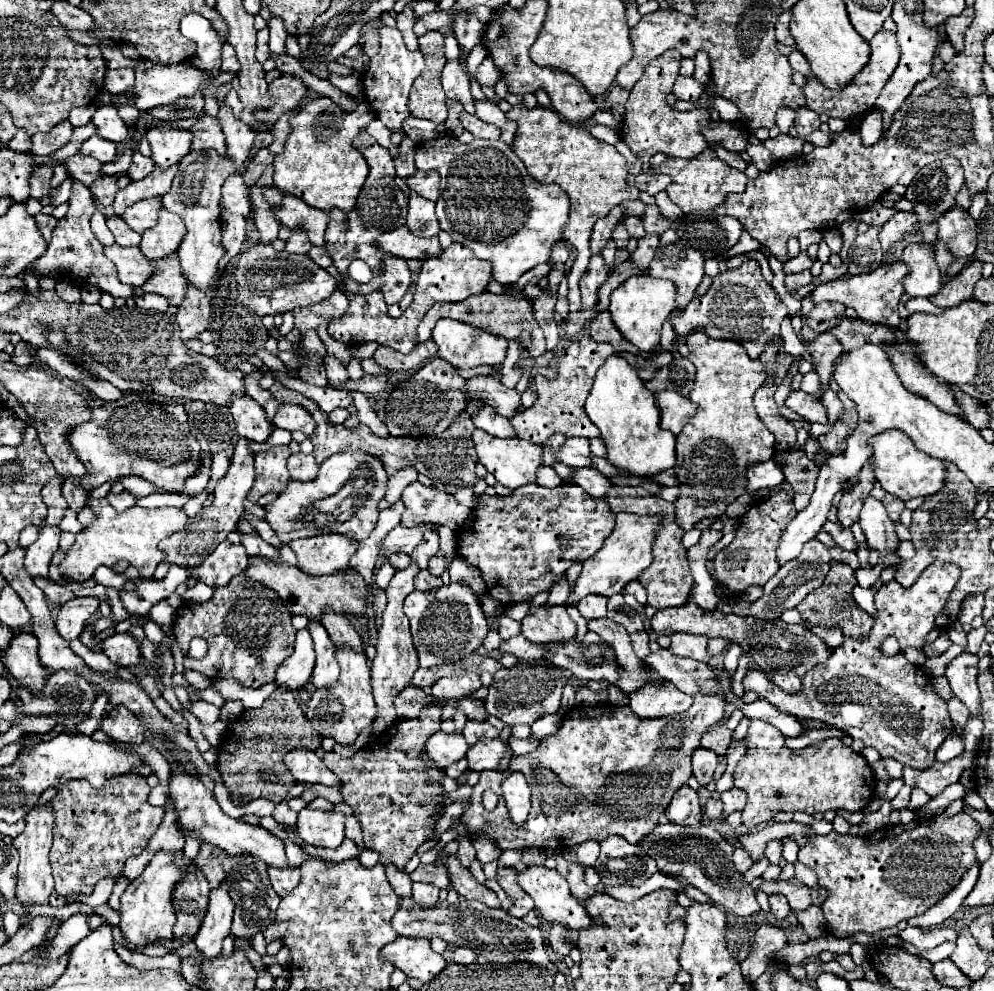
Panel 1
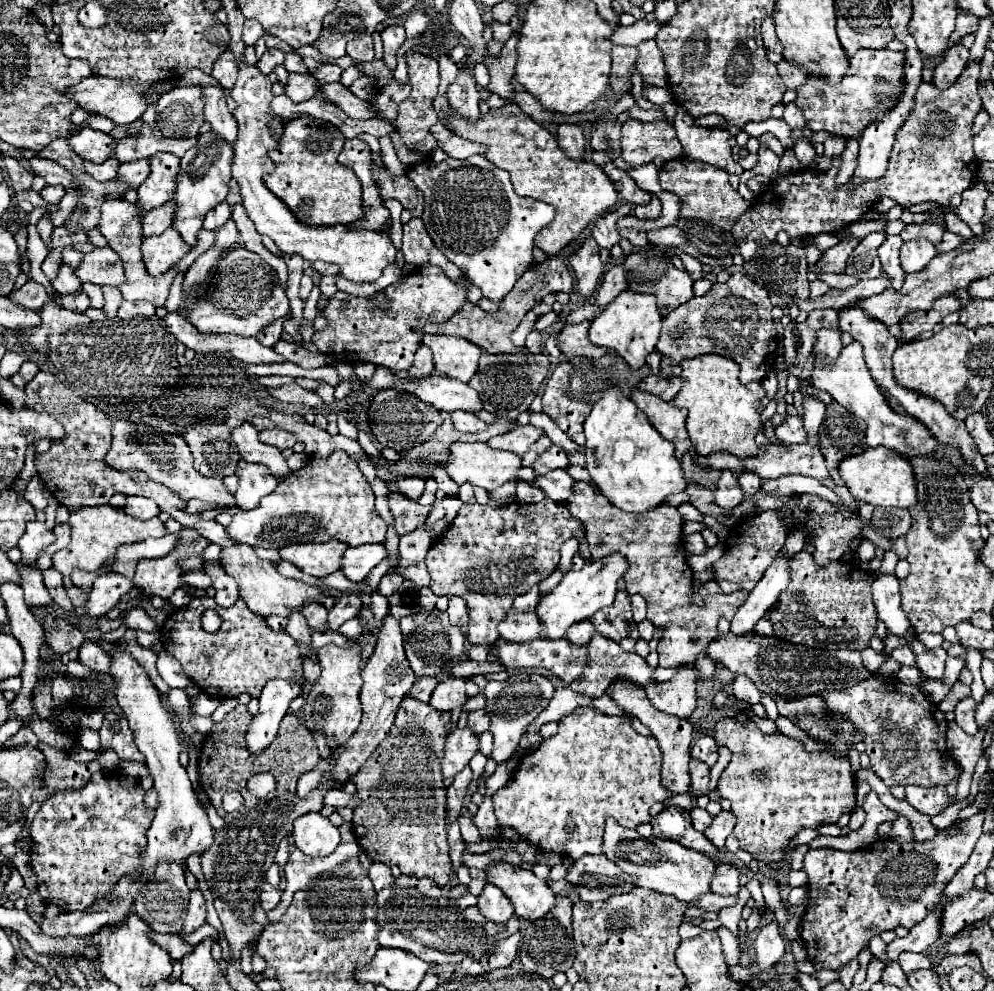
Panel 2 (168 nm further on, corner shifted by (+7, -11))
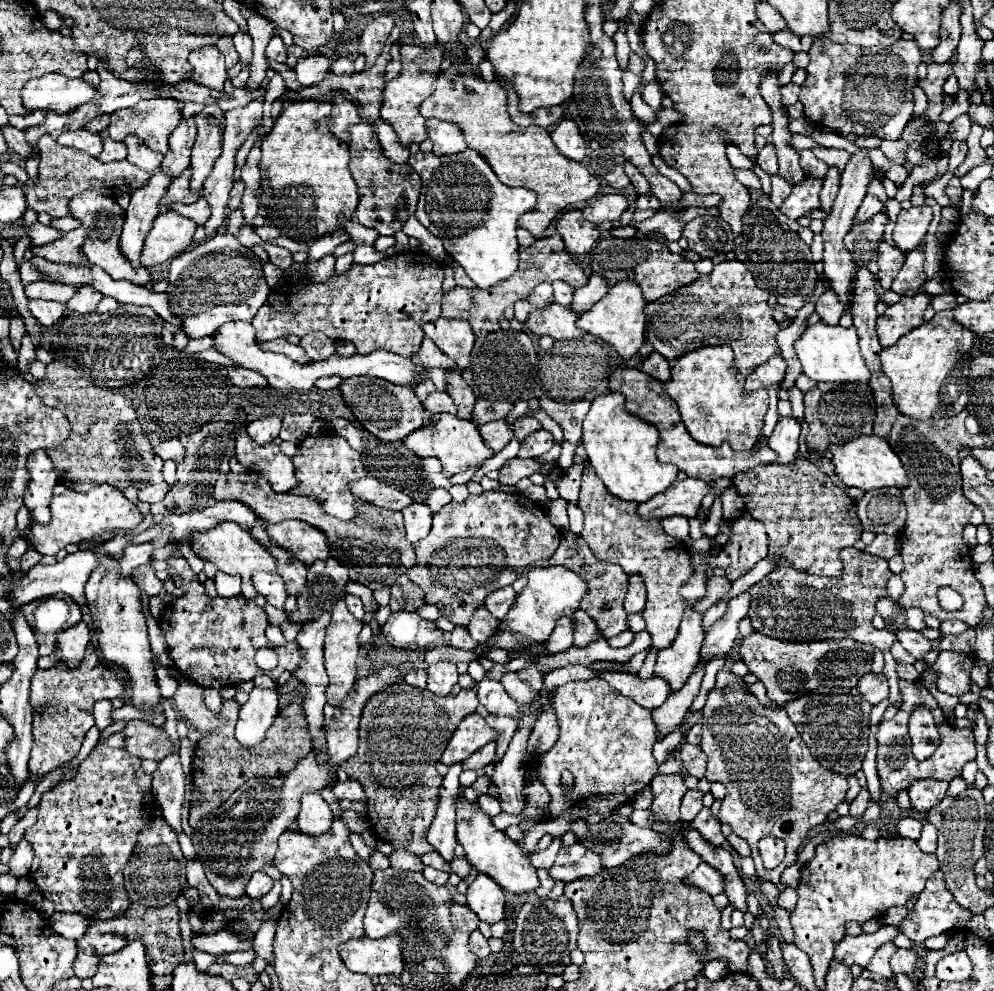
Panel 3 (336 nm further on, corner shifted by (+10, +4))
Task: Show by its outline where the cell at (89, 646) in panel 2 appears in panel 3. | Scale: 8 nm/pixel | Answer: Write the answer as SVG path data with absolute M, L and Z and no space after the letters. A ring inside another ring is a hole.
M79 622L79 624L67 628L55 640L57 660L63 664L65 664L65 660L69 660L69 662L83 660L89 640L91 640L91 632L89 632L89 626L85 622Z

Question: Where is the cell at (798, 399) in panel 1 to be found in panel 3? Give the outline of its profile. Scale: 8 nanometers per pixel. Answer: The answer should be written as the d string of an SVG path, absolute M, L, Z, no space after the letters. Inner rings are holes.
M781 418L769 438L769 448L777 454L775 464L793 464L797 460L799 424L795 418Z

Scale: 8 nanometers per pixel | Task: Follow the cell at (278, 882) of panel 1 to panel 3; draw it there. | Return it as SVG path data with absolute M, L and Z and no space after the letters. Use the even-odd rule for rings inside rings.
M255 872L255 874L251 876L245 892L247 892L251 898L261 898L261 896L265 896L267 892L271 892L273 884L275 884L275 880L273 880L271 876L267 876L265 872Z

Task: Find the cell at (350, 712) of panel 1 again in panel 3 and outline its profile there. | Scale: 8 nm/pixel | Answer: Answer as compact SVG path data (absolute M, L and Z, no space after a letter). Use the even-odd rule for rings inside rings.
M341 598L335 608L331 610L331 622L327 626L327 634L325 634L325 668L327 668L327 674L329 674L329 686L327 686L327 704L333 704L333 706L339 706L347 694L355 688L355 664L357 664L357 656L359 656L359 642L357 642L357 636L363 628L363 622L355 620L351 616L351 612L347 610L345 606L345 600Z

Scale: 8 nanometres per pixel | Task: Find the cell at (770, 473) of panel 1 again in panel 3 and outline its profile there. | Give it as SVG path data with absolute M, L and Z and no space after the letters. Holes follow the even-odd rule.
M687 478L683 482L675 482L667 492L653 496L651 500L639 504L637 514L641 518L667 518L667 516L685 516L691 518L691 512L699 510L703 496L711 490L709 482Z

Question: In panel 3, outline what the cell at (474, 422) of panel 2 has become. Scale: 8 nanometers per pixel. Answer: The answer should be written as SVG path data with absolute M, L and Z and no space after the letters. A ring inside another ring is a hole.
M435 390L427 396L427 400L423 402L423 408L425 412L429 414L435 414L435 412L447 412L447 414L457 414L457 408L453 404L453 400L449 398L447 392L441 392L441 390Z

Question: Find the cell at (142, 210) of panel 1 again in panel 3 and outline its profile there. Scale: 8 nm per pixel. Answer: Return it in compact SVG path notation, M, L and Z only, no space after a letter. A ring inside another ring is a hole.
M185 170L185 172L167 188L167 192L165 192L165 196L163 196L159 208L165 210L171 200L177 200L177 202L183 202L183 204L191 204L191 202L195 202L197 198L201 198L199 194L193 194L193 192L191 192L189 182L191 182L191 172Z

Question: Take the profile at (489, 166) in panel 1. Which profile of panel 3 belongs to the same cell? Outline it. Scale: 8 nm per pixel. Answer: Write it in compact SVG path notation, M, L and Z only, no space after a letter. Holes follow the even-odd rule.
M471 150L451 156L435 156L433 152L417 152L409 158L409 166L419 172L423 192L417 204L417 220L437 238L443 240L447 254L457 260L477 288L491 288L507 280L519 262L517 254L517 218L535 208L535 192L527 188L511 188L501 184L489 164Z

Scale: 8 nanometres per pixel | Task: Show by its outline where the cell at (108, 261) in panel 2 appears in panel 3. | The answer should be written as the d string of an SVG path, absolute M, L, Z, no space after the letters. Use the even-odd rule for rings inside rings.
M75 228L71 232L63 232L57 240L43 244L43 246L33 246L31 252L35 256L41 256L49 262L63 262L63 264L83 264L83 252L79 252L79 244L83 244L87 236L87 228Z

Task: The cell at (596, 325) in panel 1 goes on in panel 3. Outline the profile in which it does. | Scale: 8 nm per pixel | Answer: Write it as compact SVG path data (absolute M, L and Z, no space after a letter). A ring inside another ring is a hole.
M551 304L543 310L531 310L529 318L525 320L525 328L537 336L551 336L553 340L573 340L583 334L577 328L577 314L569 310L569 306Z

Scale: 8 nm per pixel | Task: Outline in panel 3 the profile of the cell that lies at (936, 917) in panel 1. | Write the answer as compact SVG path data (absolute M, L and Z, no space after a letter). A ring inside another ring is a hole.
M883 926L879 932L875 934L859 934L859 936L843 936L841 942L837 942L837 950L835 950L835 958L843 960L843 964L853 966L865 966L871 956L875 954L875 950L885 944L891 942L893 936L899 934L899 930L895 926Z

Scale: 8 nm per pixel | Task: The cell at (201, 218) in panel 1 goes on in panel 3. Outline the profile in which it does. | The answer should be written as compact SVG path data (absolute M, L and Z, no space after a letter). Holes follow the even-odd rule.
M217 104L205 106L195 116L197 126L197 140L191 152L191 190L201 192L203 180L211 174L211 168L215 160L221 154L221 142L223 142L223 112Z

